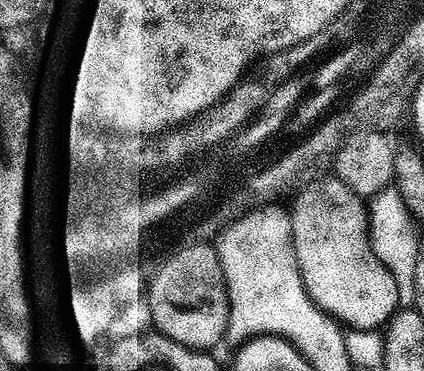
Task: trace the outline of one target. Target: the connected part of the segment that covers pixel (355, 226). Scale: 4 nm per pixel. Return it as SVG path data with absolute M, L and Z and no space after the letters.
M347 183L330 185L329 192L331 200L314 213L318 253L306 275L308 292L318 307L344 325L352 329L382 329L400 307L399 284L373 247L364 197L352 194Z

